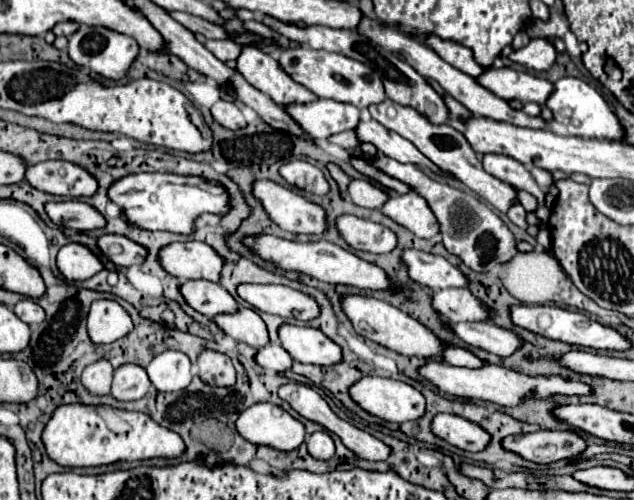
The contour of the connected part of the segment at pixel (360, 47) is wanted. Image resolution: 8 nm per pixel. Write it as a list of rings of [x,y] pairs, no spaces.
[[[264,16],[262,24],[270,26],[272,30],[276,30],[282,38],[296,42],[300,46],[308,46],[314,50],[328,50],[328,52],[338,52],[344,54],[348,58],[356,58],[368,66],[372,66],[376,70],[376,74],[380,74],[384,88],[386,88],[386,96],[390,100],[394,100],[396,104],[402,106],[412,106],[414,110],[418,110],[422,116],[426,116],[432,124],[444,124],[448,118],[448,108],[442,102],[442,96],[438,96],[424,80],[424,76],[420,76],[412,66],[408,66],[404,60],[400,60],[398,56],[394,56],[392,52],[384,50],[382,46],[374,44],[370,38],[364,38],[364,34],[356,32],[356,30],[334,30],[328,26],[296,26],[296,24],[286,24],[280,22],[278,18],[272,16]]]

